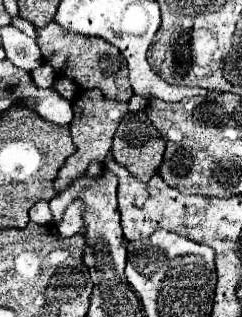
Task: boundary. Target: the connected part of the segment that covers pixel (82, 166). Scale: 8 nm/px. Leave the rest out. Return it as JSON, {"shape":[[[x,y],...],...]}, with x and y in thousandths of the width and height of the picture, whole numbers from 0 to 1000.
{"shape":[[[384,278],[384,284],[351,284],[318,315],[302,315],[302,379],[285,391],[285,416],[310,454],[310,486],[277,498],[269,524],[244,536],[244,555],[227,568],[227,593],[236,606],[285,593],[285,580],[302,580],[302,568],[318,568],[318,555],[351,549],[376,511],[426,511],[434,492],[459,473],[459,442],[467,423],[500,385],[500,372],[525,360],[525,328],[517,322],[467,322],[442,315],[417,284]]]}

